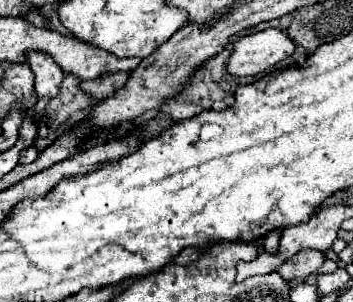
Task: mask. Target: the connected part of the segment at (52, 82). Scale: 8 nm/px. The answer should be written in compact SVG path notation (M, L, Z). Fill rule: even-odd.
M33 52L29 54L31 70L35 70L35 92L39 96L57 96L59 94L59 84L63 80L63 70L53 62L49 54Z

